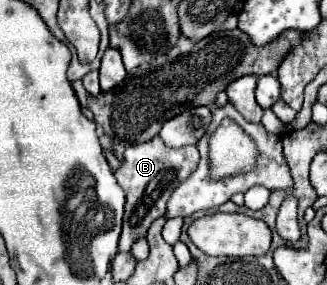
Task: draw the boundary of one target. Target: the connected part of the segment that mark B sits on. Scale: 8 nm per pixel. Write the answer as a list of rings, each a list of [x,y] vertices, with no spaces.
[[[156,136],[144,144],[138,146],[128,146],[124,152],[124,162],[122,166],[114,172],[118,184],[122,186],[122,190],[126,192],[126,212],[124,212],[124,226],[122,226],[122,234],[120,234],[120,244],[118,250],[120,252],[130,252],[132,244],[138,238],[144,238],[150,224],[166,214],[166,202],[170,198],[170,194],[174,192],[174,188],[184,182],[190,172],[194,172],[194,168],[198,166],[200,154],[196,146],[190,148],[166,148],[162,144],[162,140]]]

